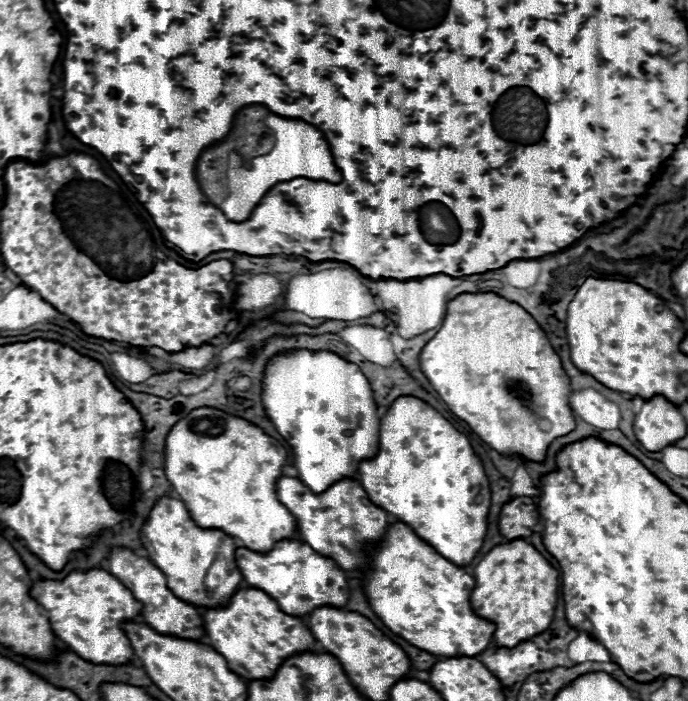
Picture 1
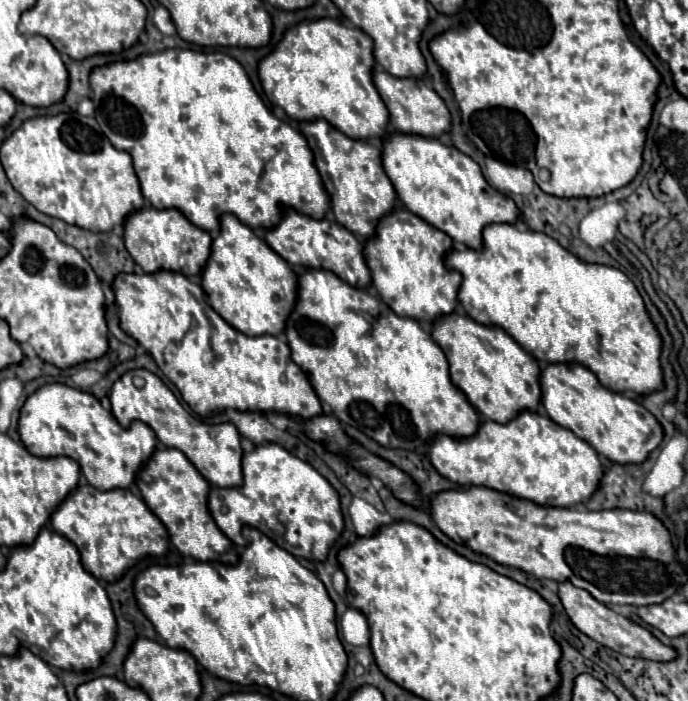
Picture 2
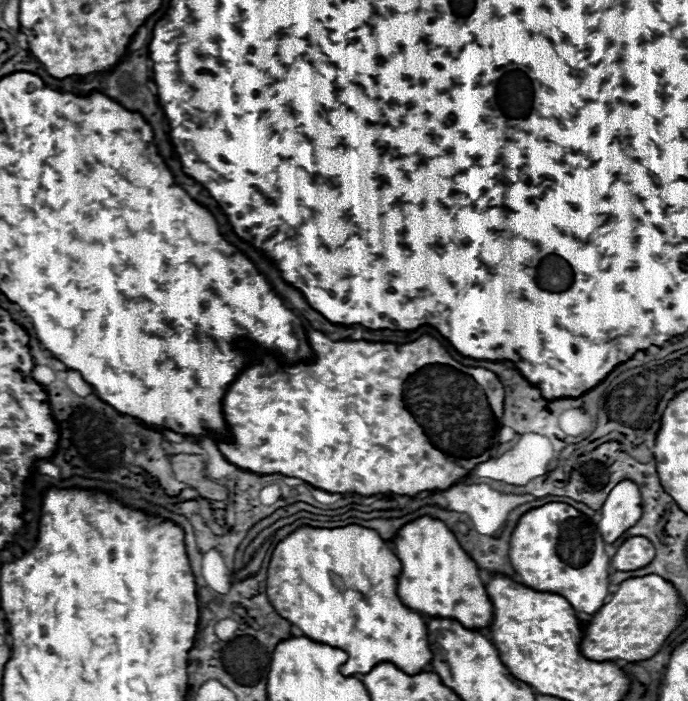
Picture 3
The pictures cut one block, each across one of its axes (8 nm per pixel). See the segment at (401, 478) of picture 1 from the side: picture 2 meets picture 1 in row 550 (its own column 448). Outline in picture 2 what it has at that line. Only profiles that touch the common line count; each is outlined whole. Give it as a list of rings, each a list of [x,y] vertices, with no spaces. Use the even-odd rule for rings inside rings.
[[[522,412],[508,424],[498,424],[492,420],[484,420],[478,432],[470,438],[450,438],[450,436],[436,436],[430,444],[430,462],[434,468],[448,480],[460,486],[486,486],[498,492],[504,492],[514,498],[530,500],[538,506],[560,506],[570,508],[574,504],[586,504],[598,488],[598,480],[602,480],[602,462],[598,452],[574,436],[574,432],[554,424],[548,416],[538,412]]]

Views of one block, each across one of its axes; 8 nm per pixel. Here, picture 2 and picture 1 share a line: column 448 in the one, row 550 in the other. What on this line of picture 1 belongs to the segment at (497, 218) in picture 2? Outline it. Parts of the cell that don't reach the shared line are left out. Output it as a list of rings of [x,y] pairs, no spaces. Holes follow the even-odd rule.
[[[164,496],[154,506],[142,528],[142,544],[156,568],[166,574],[168,588],[184,602],[216,608],[226,606],[242,586],[240,568],[236,568],[236,542],[222,530],[204,530],[194,524],[182,500]]]

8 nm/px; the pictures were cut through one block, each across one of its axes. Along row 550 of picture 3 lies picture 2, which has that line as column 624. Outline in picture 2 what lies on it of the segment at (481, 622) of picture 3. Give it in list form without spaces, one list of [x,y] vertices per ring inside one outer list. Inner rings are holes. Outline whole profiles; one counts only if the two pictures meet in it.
[[[548,364],[542,370],[540,384],[542,406],[548,416],[616,464],[642,464],[664,438],[660,422],[642,404],[604,388],[594,372],[580,364]]]

